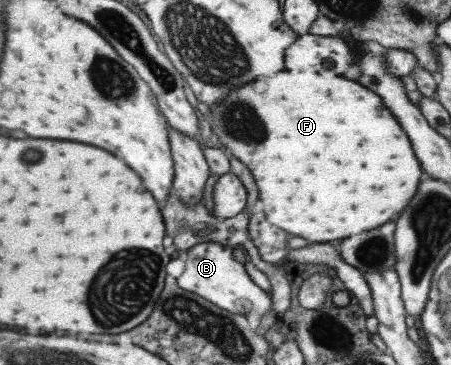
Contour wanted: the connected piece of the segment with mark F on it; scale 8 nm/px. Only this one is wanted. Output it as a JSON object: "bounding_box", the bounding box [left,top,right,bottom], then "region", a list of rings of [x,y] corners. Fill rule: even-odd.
{"bounding_box":[206,70,425,243],"region":[[[282,70],[270,78],[260,78],[260,80],[248,82],[248,84],[244,83],[227,92],[219,101],[209,106],[209,115],[206,116],[206,119],[210,125],[210,132],[218,138],[225,156],[234,156],[250,170],[250,174],[256,182],[256,188],[258,188],[260,202],[264,204],[262,212],[264,212],[266,220],[270,224],[282,228],[288,235],[300,236],[308,243],[335,243],[330,240],[342,240],[352,234],[360,234],[360,230],[362,232],[372,230],[372,226],[376,228],[376,226],[388,222],[394,214],[398,214],[406,206],[406,202],[410,200],[410,196],[416,190],[418,178],[425,176],[420,174],[421,168],[418,166],[419,162],[416,162],[416,158],[414,158],[408,138],[404,136],[404,132],[400,130],[396,120],[388,114],[388,110],[382,108],[380,97],[376,96],[372,90],[358,84],[351,76],[332,75],[330,78],[324,78],[318,74],[308,76],[302,72],[292,74],[288,70]]]}

